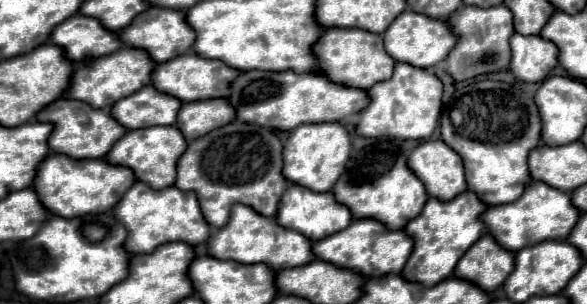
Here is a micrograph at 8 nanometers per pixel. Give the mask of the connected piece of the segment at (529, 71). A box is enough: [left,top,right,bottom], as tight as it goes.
[510,33,558,83]

